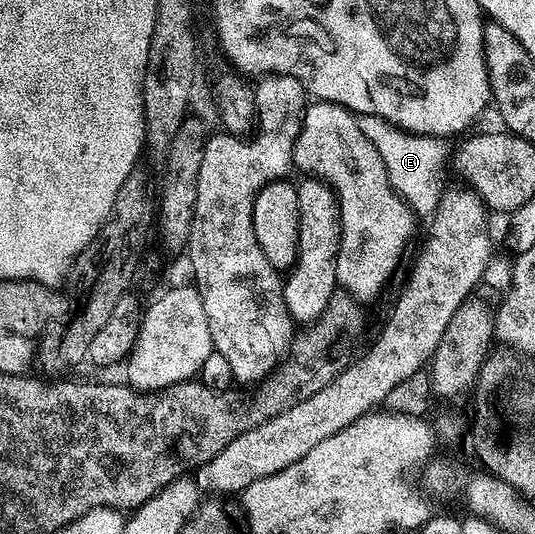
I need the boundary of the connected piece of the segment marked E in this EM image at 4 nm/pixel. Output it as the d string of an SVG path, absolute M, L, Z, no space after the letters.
M364 116L359 119L362 132L372 141L386 168L389 184L397 196L408 207L413 215L436 213L436 205L440 202L442 185L436 179L436 173L445 169L450 158L449 143L443 138L405 134L397 126L391 126L385 118Z

